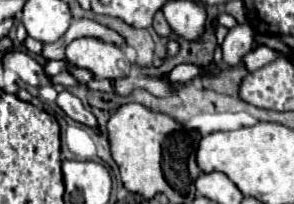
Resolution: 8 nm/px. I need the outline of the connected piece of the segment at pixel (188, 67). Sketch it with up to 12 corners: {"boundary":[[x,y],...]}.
{"boundary":[[179,64],[169,74],[173,86],[195,78],[201,70]]}

